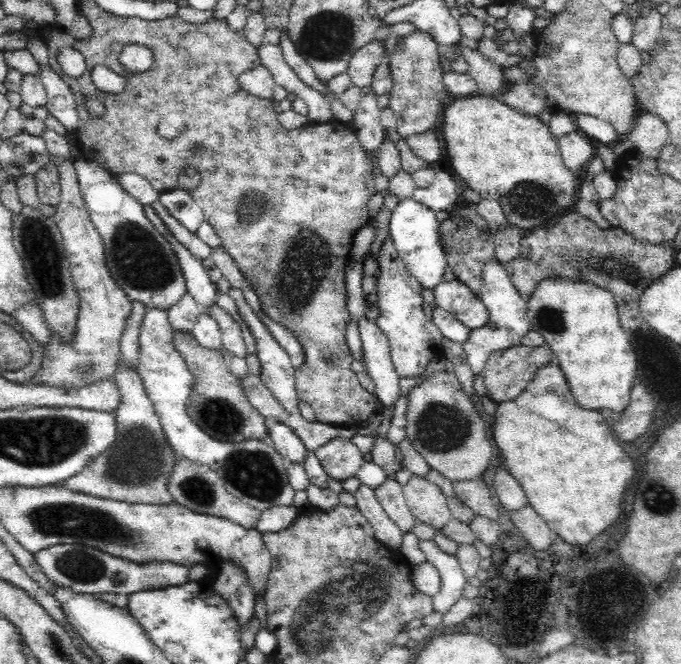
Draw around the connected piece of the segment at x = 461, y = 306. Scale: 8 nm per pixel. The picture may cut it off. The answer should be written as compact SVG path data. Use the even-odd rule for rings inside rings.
M458 279L439 282L434 288L436 306L454 315L470 330L488 322L489 312L479 295Z

